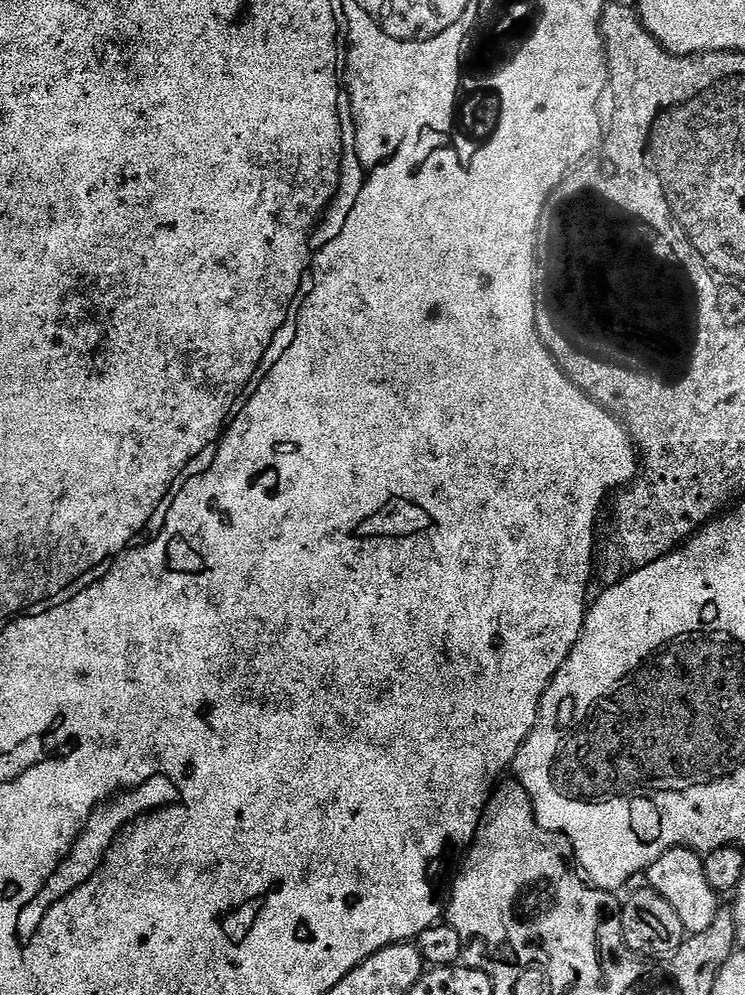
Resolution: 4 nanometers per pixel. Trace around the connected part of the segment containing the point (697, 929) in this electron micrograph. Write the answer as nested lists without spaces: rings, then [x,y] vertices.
[[[671,848],[658,862],[654,862],[646,873],[647,887],[654,889],[674,910],[678,910],[678,918],[682,918],[685,933],[697,936],[710,930],[710,922],[722,911],[721,897],[716,889],[710,886],[704,869],[704,856],[694,848]]]

